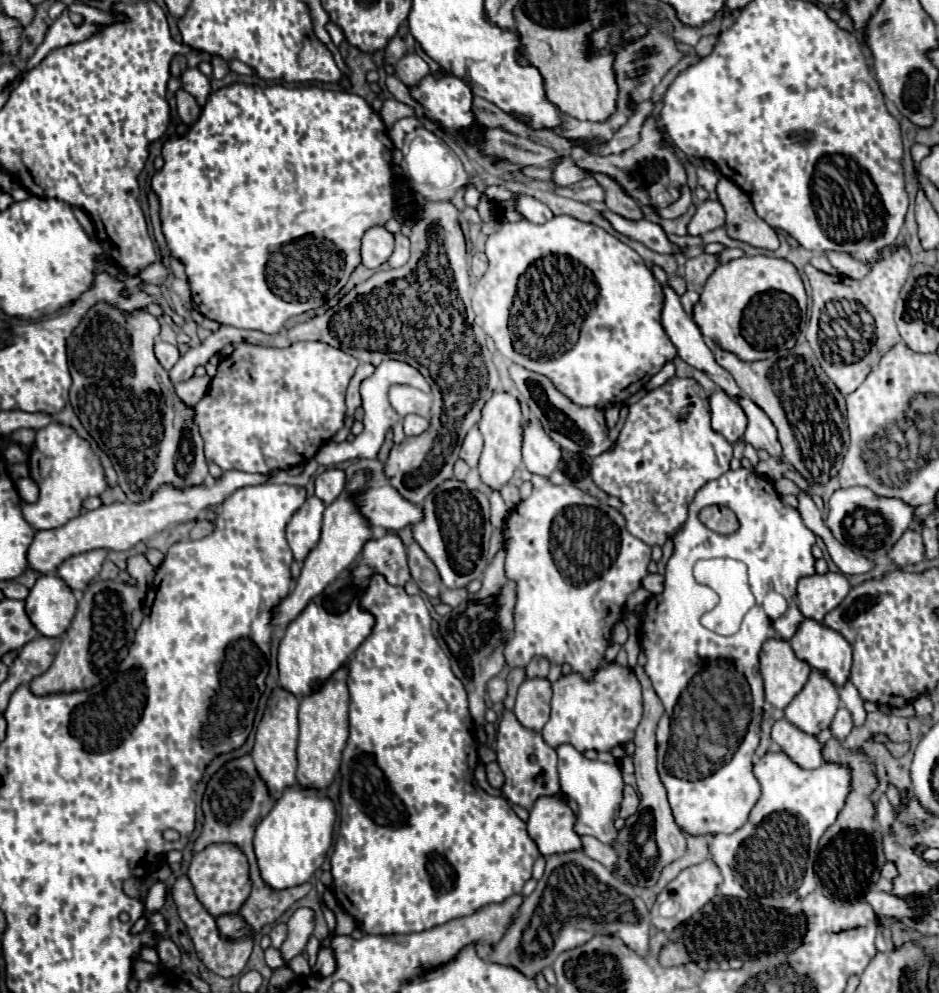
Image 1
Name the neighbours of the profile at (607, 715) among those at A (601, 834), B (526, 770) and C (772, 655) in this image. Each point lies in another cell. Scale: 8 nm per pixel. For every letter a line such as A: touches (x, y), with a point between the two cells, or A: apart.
A: touches (569, 744)
B: touches (546, 742)
C: apart

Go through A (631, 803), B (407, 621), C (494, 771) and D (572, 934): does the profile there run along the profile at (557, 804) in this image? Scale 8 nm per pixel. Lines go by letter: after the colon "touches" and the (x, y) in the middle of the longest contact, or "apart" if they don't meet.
A: apart
B: touches (533, 839)
C: apart
D: touches (563, 852)

